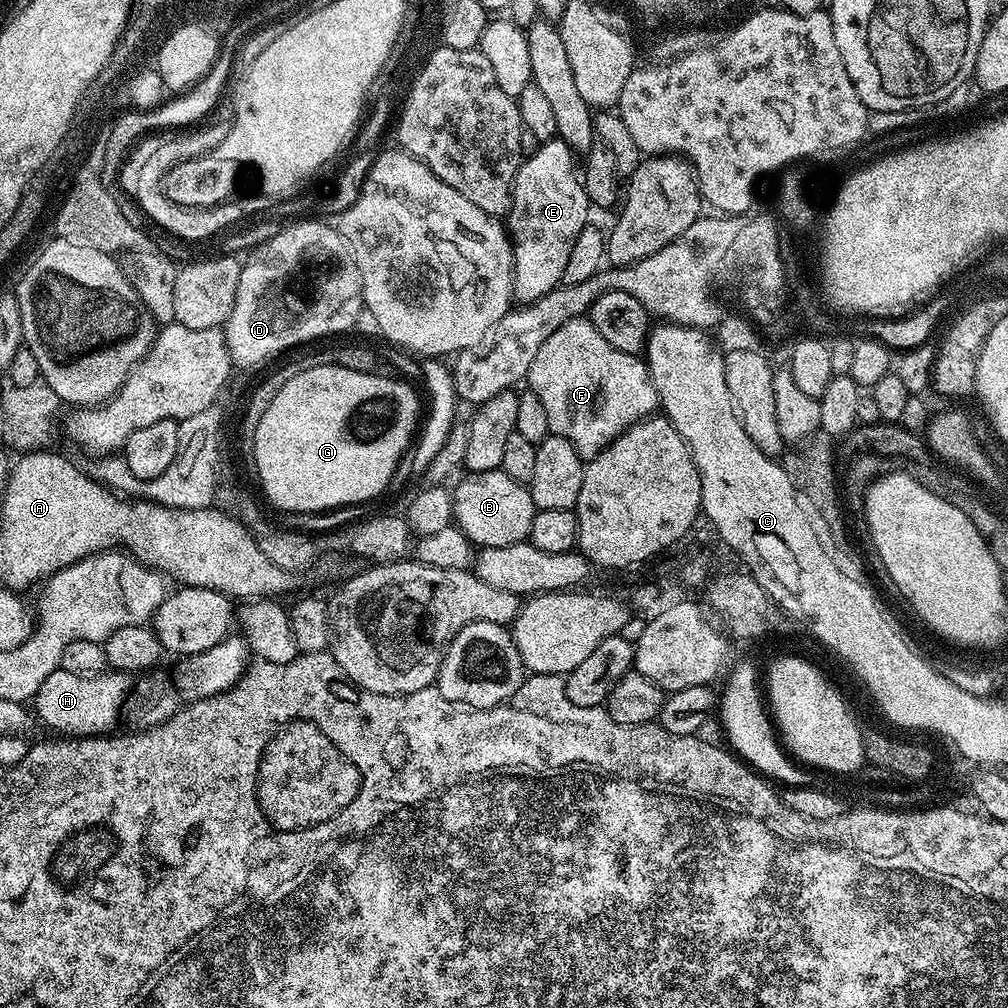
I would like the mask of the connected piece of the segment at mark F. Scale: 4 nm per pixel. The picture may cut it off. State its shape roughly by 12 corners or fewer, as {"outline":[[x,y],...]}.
{"outline":[[591,319],[558,326],[527,387],[587,462],[657,411],[647,363]]}

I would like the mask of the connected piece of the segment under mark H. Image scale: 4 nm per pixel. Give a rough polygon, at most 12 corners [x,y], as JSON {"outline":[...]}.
{"outline":[[57,668],[34,712],[68,738],[104,734],[133,687],[127,672]]}

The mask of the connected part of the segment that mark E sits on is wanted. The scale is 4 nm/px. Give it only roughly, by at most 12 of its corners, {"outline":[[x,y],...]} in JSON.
{"outline":[[546,140],[506,217],[512,294],[560,287],[590,222],[577,153]]}

